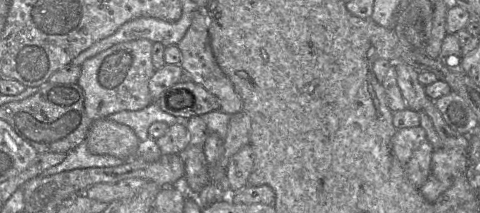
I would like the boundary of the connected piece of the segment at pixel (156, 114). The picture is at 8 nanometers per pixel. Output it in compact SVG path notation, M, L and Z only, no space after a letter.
M151 103L142 110L121 111L105 118L130 127L141 142L152 140L148 128L154 122L163 122L168 126L185 123L185 121L180 121L177 117L164 112L156 103Z

